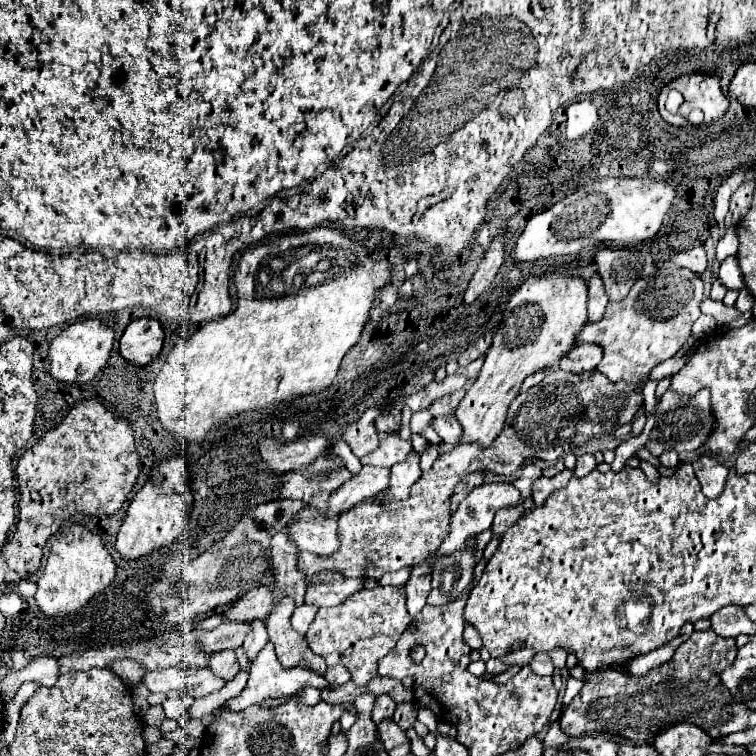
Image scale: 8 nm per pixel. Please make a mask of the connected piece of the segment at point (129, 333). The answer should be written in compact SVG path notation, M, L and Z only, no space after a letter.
M139 318L125 328L121 336L119 354L133 366L147 366L151 360L157 358L161 346L163 346L161 324L153 318Z

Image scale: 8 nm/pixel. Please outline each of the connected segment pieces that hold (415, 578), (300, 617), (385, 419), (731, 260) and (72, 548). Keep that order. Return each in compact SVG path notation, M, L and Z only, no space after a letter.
M415 566L407 582L407 612L415 618L423 606L431 588L431 576L425 576L425 568Z
M303 604L303 606L295 608L295 612L293 612L293 616L291 616L293 628L295 628L297 632L305 634L305 632L307 632L307 626L313 622L313 616L315 616L315 614L317 614L317 606L307 606L307 604Z
M393 412L393 414L385 414L385 416L377 418L377 430L397 434L397 430L399 430L399 414Z
M729 256L729 258L725 258L721 262L721 266L719 266L719 280L727 288L735 288L735 290L741 290L745 286L743 284L743 276L741 276L741 268L739 268L735 256Z
M71 524L59 538L51 544L51 554L47 556L43 576L37 580L37 606L49 618L61 618L75 614L85 608L91 598L103 592L115 578L115 562L105 550L101 538L81 524Z

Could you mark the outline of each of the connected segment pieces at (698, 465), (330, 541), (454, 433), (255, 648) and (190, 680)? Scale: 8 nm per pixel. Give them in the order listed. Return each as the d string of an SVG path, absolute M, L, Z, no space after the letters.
M703 454L699 460L693 462L693 470L707 498L717 498L723 492L729 478L729 468L725 464L713 460L713 456L709 454Z
M333 516L325 520L297 524L297 528L293 528L291 532L291 538L299 546L299 550L307 550L319 556L329 556L339 548L337 518Z
M449 416L449 418L435 418L433 422L433 430L441 436L443 442L447 444L459 444L461 442L461 426L457 424L455 416Z
M253 620L251 624L253 624L253 630L247 634L247 638L245 638L243 646L241 646L245 650L245 654L247 654L249 660L253 660L259 654L259 650L265 646L265 642L269 640L265 624L261 620Z
M209 668L203 670L189 670L187 672L187 694L191 696L205 696L207 688L221 688L225 682L221 678L215 678Z

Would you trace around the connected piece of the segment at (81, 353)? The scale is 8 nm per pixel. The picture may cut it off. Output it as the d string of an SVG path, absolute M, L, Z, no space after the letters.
M83 320L67 326L49 346L49 372L61 384L85 384L107 364L113 348L113 330L99 320Z

